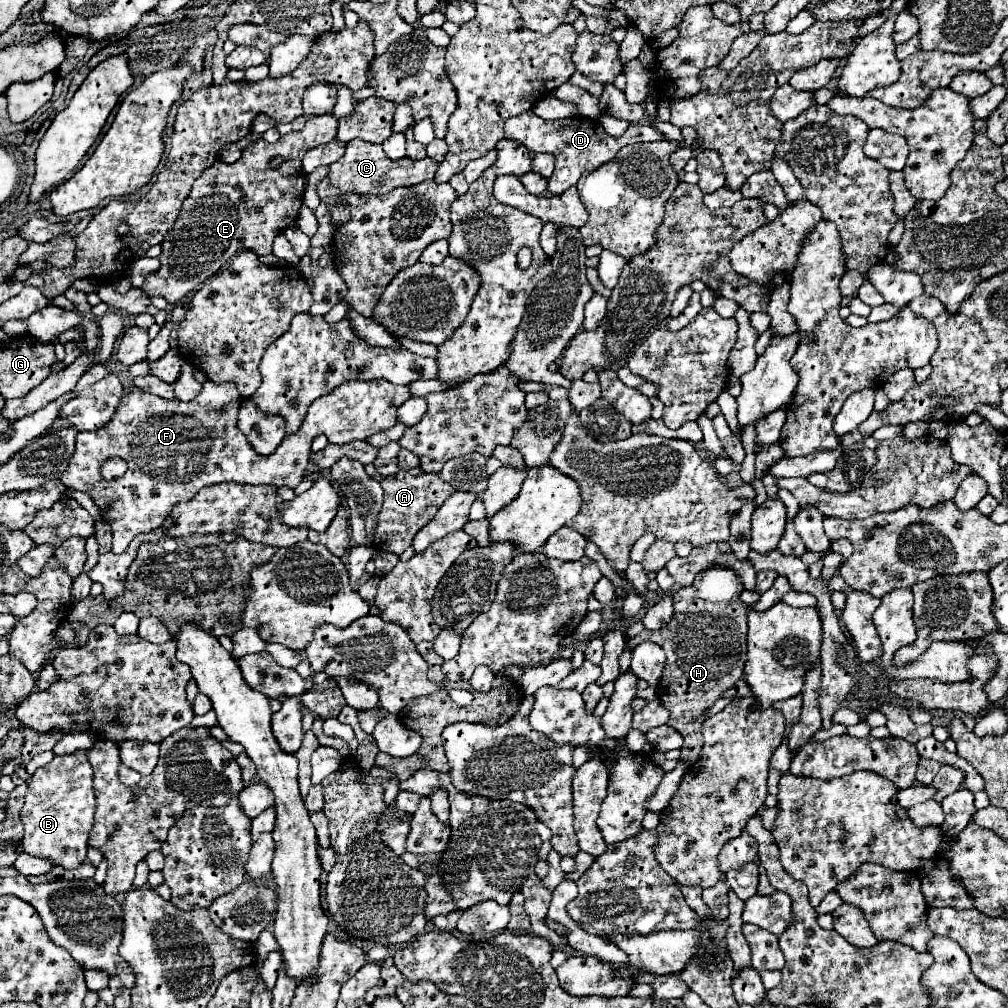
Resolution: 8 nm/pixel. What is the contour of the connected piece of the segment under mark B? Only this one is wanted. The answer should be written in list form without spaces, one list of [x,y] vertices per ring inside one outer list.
[[[78,750],[74,754],[54,756],[54,760],[48,766],[38,768],[28,782],[26,802],[20,810],[20,820],[24,824],[24,852],[46,858],[54,866],[66,870],[78,868],[86,860],[88,834],[94,822],[94,804],[92,768],[86,760],[86,752]]]

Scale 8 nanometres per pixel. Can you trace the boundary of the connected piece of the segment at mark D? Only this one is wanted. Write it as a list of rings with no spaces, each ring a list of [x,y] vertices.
[[[526,112],[522,116],[514,116],[506,120],[504,124],[506,138],[516,140],[524,144],[528,150],[540,150],[540,152],[550,152],[556,158],[556,168],[554,174],[550,176],[548,190],[552,194],[562,194],[570,186],[574,186],[584,172],[592,172],[606,164],[606,160],[612,160],[616,152],[628,144],[634,144],[636,140],[640,142],[656,142],[664,140],[664,134],[660,134],[654,126],[644,126],[644,124],[630,124],[630,128],[624,132],[624,136],[610,136],[602,128],[598,120],[590,120],[584,116],[574,116],[574,118],[564,118],[564,120],[542,120],[534,112]]]

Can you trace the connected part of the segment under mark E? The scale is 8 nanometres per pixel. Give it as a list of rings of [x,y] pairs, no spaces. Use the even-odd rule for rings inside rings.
[[[332,114],[314,116],[314,118],[308,118],[304,130],[290,132],[274,144],[270,144],[266,140],[252,142],[244,150],[242,158],[234,164],[214,162],[210,168],[206,168],[206,172],[202,172],[202,176],[194,182],[190,196],[184,200],[180,216],[176,218],[172,230],[166,234],[166,246],[162,246],[162,254],[160,254],[162,266],[158,272],[148,276],[148,280],[142,288],[146,292],[146,296],[162,296],[162,298],[166,298],[168,304],[174,306],[184,296],[198,290],[198,286],[202,286],[210,276],[218,274],[218,270],[228,260],[232,260],[238,252],[252,250],[258,256],[270,254],[274,238],[278,234],[282,234],[288,226],[296,224],[296,220],[298,220],[298,210],[302,206],[302,196],[304,196],[304,188],[306,188],[306,174],[302,170],[304,152],[322,144],[322,142],[334,140],[336,126],[338,126],[338,120]],[[276,156],[284,156],[288,160],[278,168],[270,168],[270,160]]]

